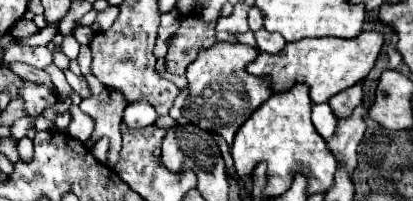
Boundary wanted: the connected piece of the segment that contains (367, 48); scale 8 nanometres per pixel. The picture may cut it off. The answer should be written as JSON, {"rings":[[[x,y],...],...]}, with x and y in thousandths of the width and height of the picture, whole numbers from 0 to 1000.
{"rings":[[[886,149],[852,199],[828,189],[780,189],[780,199],[722,199],[722,219],[692,219],[673,269],[630,259],[630,279],[596,328],[605,368],[649,378],[659,398],[659,448],[688,448],[712,408],[731,408],[751,438],[755,507],[794,507],[809,468],[857,428],[881,398],[906,338],[906,308],[925,249],[930,169]]]}

